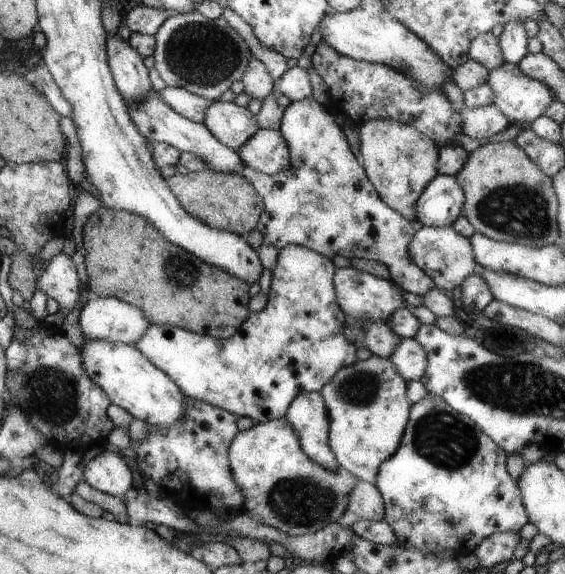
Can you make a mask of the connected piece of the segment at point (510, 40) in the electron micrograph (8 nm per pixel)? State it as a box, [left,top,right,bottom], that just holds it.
[498,21,529,65]

